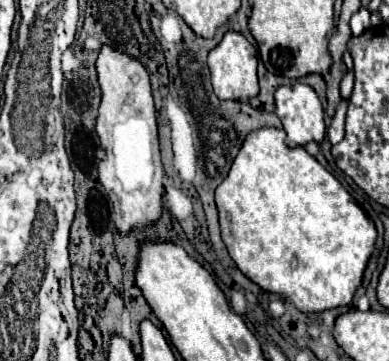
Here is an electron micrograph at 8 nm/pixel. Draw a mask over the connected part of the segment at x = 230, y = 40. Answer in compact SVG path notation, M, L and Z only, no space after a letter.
M227 31L223 41L209 53L207 59L211 71L213 91L219 99L235 99L235 101L249 101L259 95L259 81L257 81L257 51L255 47L235 31Z

